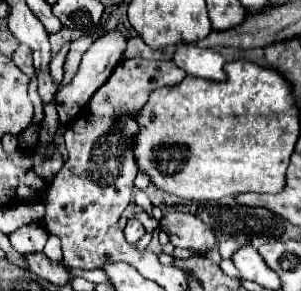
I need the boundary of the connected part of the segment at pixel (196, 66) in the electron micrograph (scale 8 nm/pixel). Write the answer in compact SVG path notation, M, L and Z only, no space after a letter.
M179 45L173 59L187 75L209 79L209 81L225 81L227 73L223 69L225 59L221 53L213 49L201 49L193 45Z

